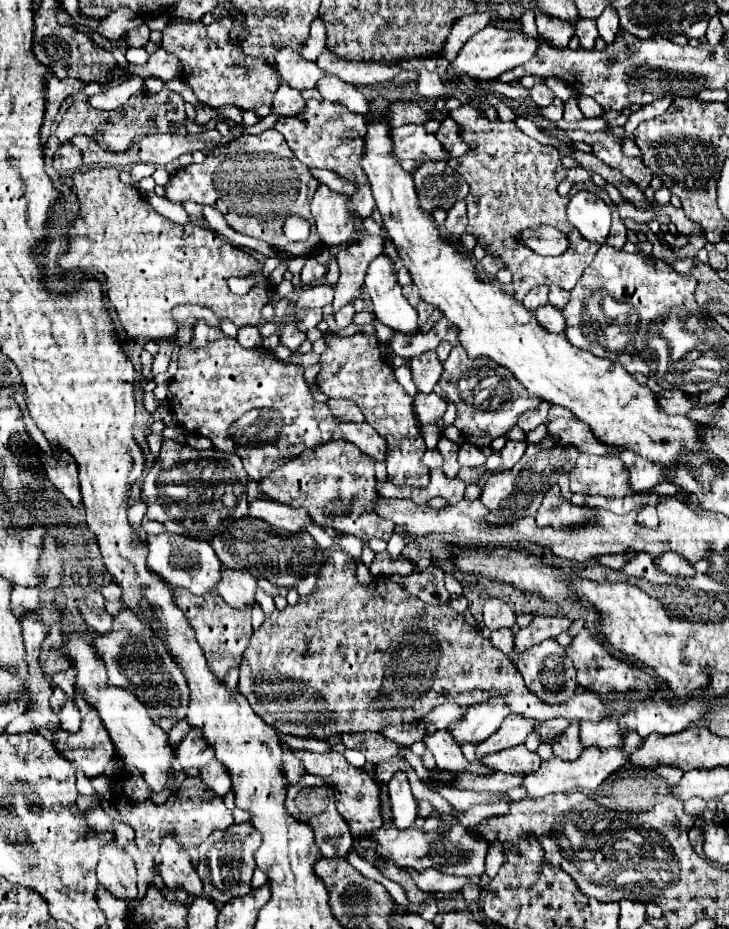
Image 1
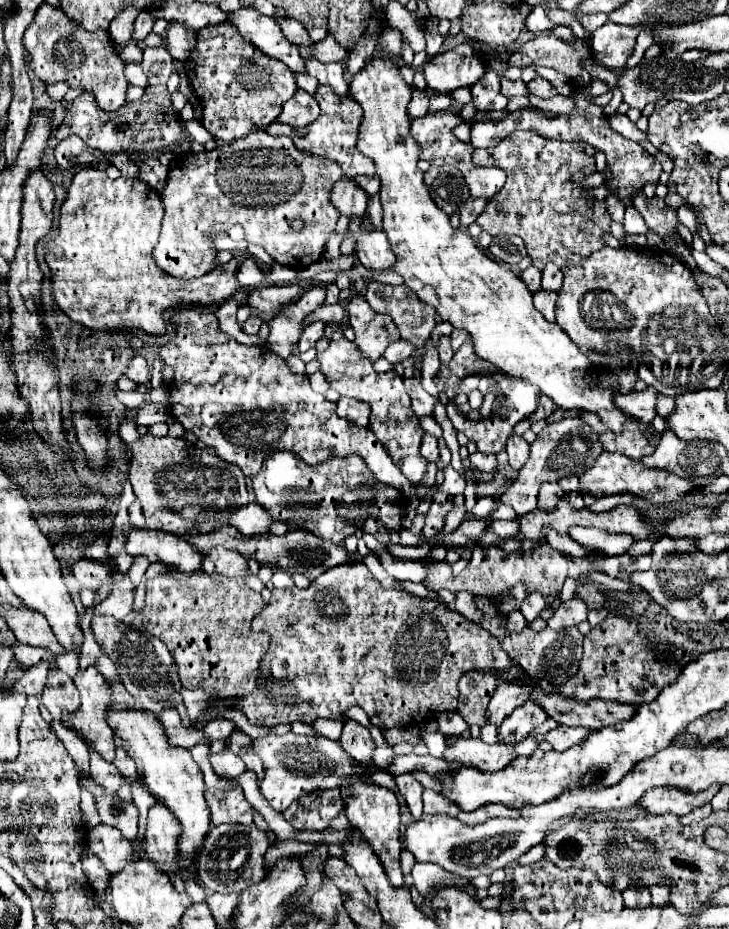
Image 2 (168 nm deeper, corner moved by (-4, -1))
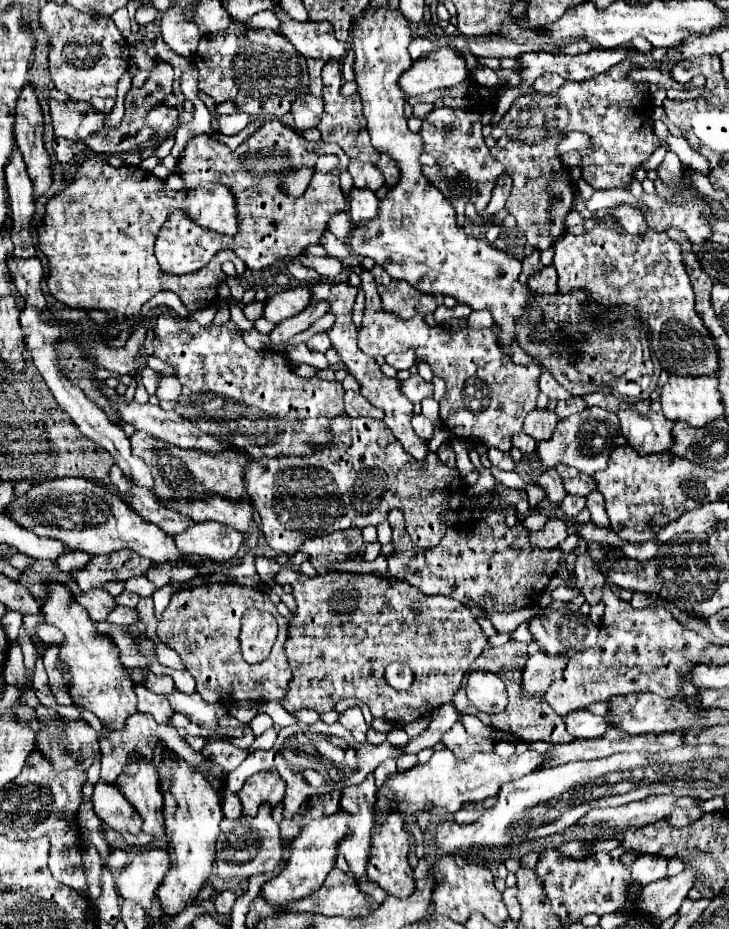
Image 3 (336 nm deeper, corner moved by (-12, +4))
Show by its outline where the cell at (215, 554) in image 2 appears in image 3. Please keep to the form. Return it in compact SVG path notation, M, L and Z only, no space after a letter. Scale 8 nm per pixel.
M215 521L191 525L191 529L175 535L177 547L187 555L197 555L203 561L225 564L235 559L241 549L241 533L233 527L223 527Z

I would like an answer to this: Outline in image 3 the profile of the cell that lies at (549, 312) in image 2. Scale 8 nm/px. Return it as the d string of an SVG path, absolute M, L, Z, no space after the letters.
M543 267L537 275L529 277L529 289L537 295L555 295L557 293L557 271L555 267Z

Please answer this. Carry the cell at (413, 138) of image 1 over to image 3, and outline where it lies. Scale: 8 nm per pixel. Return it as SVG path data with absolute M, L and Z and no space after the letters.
M453 107L433 109L423 119L421 135L425 141L425 151L437 159L437 165L455 167L469 175L469 179L475 187L475 193L471 193L471 201L473 201L475 209L481 213L491 199L491 191L497 185L497 179L505 173L503 165L495 157L491 157L489 149L483 143L481 113L467 111L467 109L453 109Z

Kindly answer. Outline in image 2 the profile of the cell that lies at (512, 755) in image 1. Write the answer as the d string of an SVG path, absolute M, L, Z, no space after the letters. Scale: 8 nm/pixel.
M455 736L453 742L445 748L443 758L459 760L465 766L479 768L484 772L497 772L507 766L507 754L513 756L511 748L505 744L483 746L483 740L465 740L461 736Z

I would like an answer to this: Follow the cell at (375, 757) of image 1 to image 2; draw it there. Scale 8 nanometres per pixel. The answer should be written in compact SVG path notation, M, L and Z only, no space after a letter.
M345 720L343 722L343 732L341 732L341 746L343 750L359 760L359 762L369 762L373 758L373 750L375 750L375 742L369 734L369 730L361 724L357 724L355 720Z

